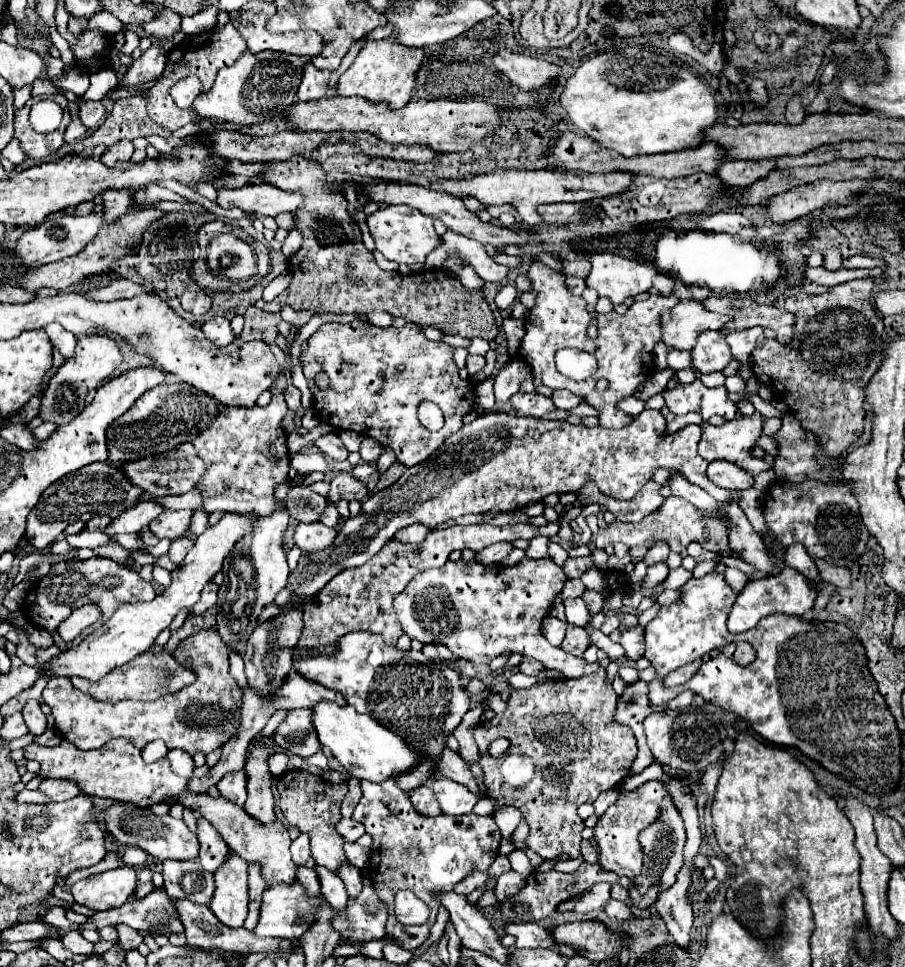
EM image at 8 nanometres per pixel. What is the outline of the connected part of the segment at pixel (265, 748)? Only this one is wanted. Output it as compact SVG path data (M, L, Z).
M263 736L253 742L251 754L245 760L245 772L247 772L247 802L245 810L247 814L255 816L257 820L271 822L275 820L273 812L273 790L275 776L269 772L269 758L277 752L277 742L273 736Z

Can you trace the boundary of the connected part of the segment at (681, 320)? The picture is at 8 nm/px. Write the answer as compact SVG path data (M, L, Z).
M681 300L675 308L663 312L663 342L677 348L689 350L705 330L719 330L729 322L729 316L715 314L697 300Z

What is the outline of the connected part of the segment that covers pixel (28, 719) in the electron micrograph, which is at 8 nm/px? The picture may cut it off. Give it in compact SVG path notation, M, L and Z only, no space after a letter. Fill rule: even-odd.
M29 700L29 702L25 704L23 716L25 716L25 724L27 724L27 728L29 728L31 734L39 736L39 734L43 734L43 732L47 730L47 718L45 718L45 714L41 712L37 700Z

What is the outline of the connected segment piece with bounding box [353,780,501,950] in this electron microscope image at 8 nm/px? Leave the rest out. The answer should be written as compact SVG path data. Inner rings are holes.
M361 780L363 798L355 806L353 820L361 822L373 838L371 858L369 858L369 876L375 886L377 896L391 908L393 894L397 890L411 890L417 898L421 898L429 910L429 922L423 926L411 928L411 932L399 932L397 920L387 920L385 932L389 938L399 940L401 948L415 950L419 948L427 936L429 928L435 922L439 900L437 892L453 890L463 878L467 878L475 870L487 870L495 856L499 854L499 828L491 814L477 816L473 812L461 816L439 814L435 818L419 814L409 796L397 786L395 780L385 780L383 784L371 784Z

